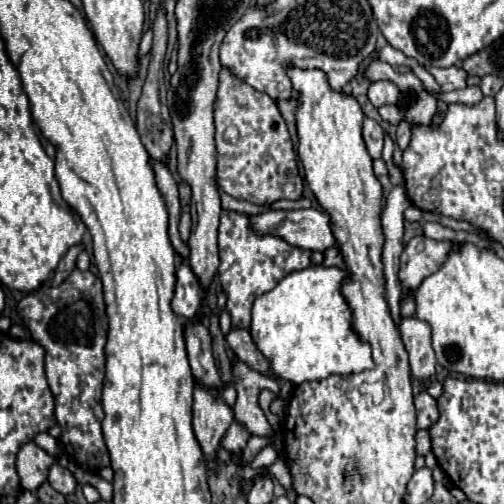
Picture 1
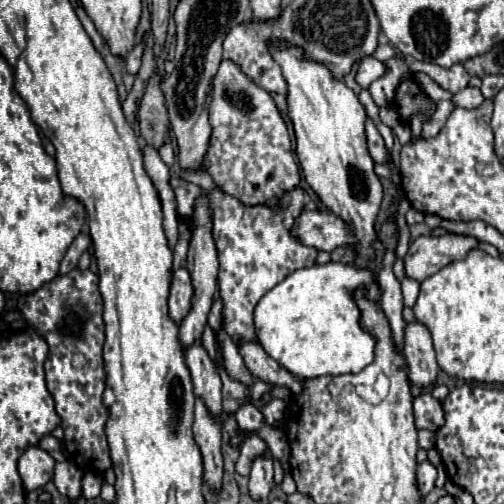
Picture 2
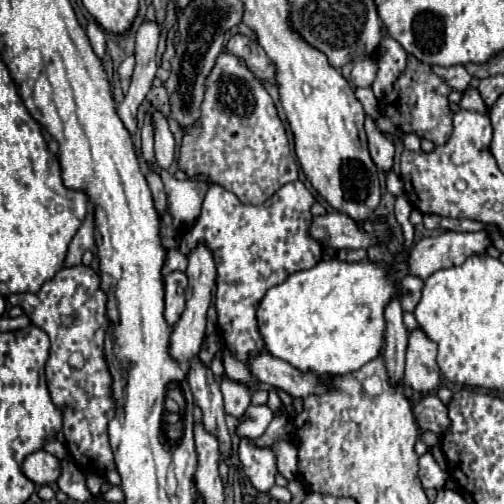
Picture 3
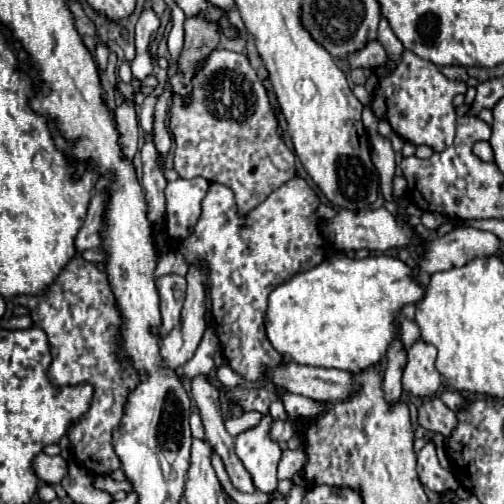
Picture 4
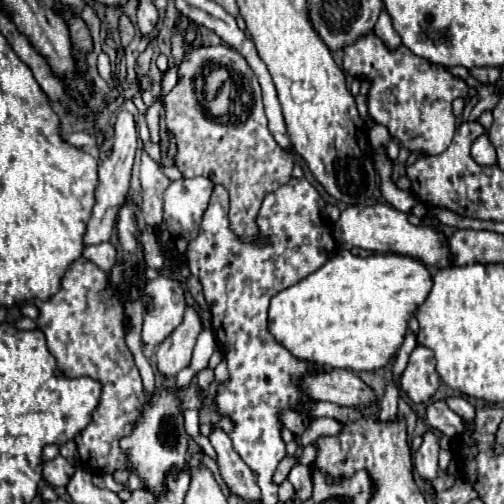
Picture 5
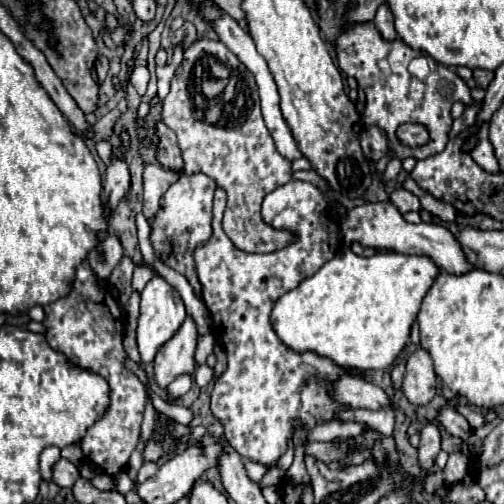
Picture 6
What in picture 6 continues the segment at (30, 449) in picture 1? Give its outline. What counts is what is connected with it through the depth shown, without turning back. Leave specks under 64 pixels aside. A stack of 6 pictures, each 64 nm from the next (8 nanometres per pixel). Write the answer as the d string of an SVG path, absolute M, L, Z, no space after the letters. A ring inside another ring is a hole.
M60 458L60 462L54 466L54 484L58 484L60 488L72 488L78 478L80 470L72 462Z

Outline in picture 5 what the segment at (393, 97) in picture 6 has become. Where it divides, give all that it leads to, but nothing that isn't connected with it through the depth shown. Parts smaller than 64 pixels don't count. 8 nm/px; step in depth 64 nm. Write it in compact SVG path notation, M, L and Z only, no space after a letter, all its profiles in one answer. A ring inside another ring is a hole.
M368 32L368 36L360 36L356 44L344 48L342 56L342 68L350 76L370 82L368 116L376 124L384 124L400 148L418 152L420 156L434 156L444 152L452 142L452 102L456 98L468 100L468 86L462 78L452 76L444 66L430 64L426 72L418 72L418 62L420 58L406 46L390 50L374 32Z

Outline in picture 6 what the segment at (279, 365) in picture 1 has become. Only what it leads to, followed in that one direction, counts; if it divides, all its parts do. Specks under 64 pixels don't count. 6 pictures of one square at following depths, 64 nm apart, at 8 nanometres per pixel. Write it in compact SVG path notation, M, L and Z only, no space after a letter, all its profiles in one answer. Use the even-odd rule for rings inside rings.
M350 248L340 250L330 262L326 262L314 276L306 278L294 290L286 292L272 310L272 328L278 338L296 352L312 350L320 356L332 358L338 366L356 370L380 370L390 368L402 354L410 328L416 322L422 298L430 290L440 268L428 256L408 256L398 252L376 252L374 256L358 256Z

